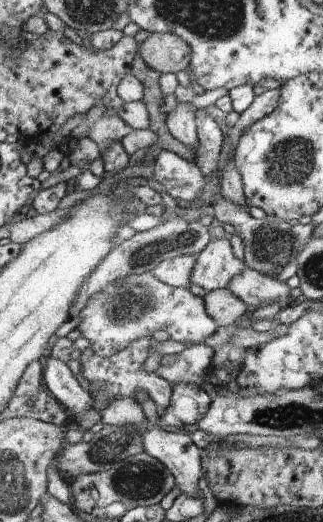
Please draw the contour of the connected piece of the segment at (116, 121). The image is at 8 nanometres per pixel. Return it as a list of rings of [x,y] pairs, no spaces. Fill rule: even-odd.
[[[103,115],[88,130],[89,137],[100,147],[100,155],[104,158],[108,148],[116,140],[121,140],[130,135],[134,128],[120,116]]]

